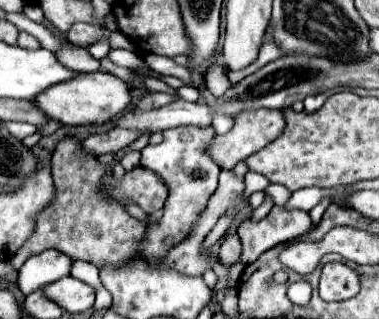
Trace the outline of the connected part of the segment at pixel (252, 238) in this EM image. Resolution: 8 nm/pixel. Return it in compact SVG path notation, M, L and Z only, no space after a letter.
M275 205L271 213L261 221L245 219L237 227L237 235L241 237L241 245L243 245L239 263L249 265L267 249L279 243L293 241L303 233L307 233L311 227L313 223L307 211L285 209L279 205Z

